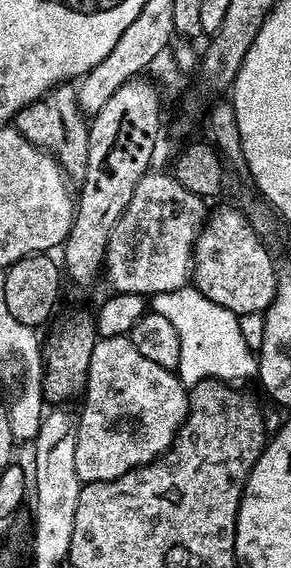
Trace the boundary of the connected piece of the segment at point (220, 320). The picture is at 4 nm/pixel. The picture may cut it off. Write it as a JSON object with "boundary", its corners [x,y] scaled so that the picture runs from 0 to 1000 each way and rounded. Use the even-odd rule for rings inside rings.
{"boundary":[[[667,502],[546,514],[515,523],[512,542],[581,562],[608,581],[622,604],[608,660],[632,681],[660,683],[677,673],[722,667],[814,676],[835,673],[821,669],[873,667],[887,660],[887,629],[863,607],[842,602],[821,558],[704,525]]]}

